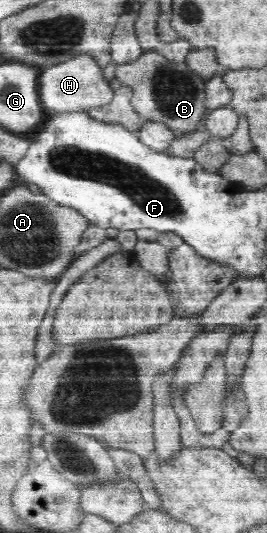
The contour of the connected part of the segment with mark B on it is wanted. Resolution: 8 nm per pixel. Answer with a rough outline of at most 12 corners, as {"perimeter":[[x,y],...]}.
{"perimeter":[[145,51],[116,65],[146,122],[203,128],[207,79],[186,60]]}

